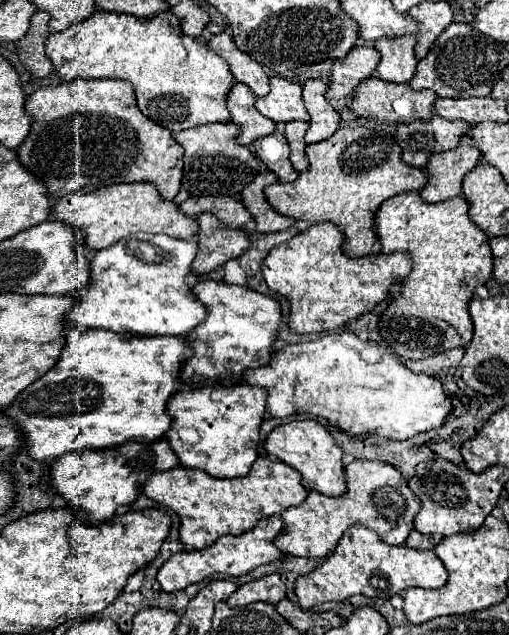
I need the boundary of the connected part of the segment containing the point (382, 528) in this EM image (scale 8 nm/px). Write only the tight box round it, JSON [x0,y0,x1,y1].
[275,460,421,558]

